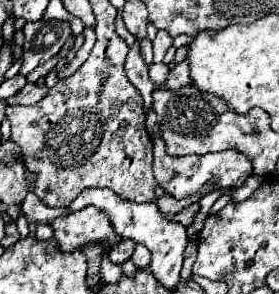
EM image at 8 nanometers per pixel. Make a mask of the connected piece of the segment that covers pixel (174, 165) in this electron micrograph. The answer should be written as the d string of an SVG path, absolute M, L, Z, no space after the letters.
M163 139L155 141L153 147L153 173L157 183L175 199L185 199L191 195L197 195L203 185L207 185L207 181L211 177L219 179L219 185L227 185L227 181L235 181L235 187L241 187L247 177L253 175L253 165L249 165L249 159L245 159L245 155L237 153L237 151L221 151L221 153L209 153L209 155L189 155L189 157L171 157L165 153L165 143Z

